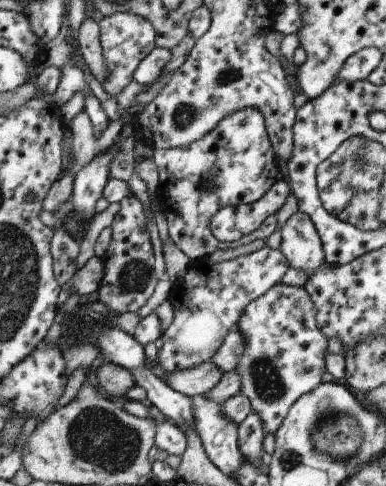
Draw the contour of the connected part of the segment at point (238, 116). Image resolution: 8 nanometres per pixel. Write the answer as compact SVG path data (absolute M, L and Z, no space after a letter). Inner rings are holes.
M250 107L226 115L209 133L188 146L166 150L148 147L143 155L156 165L159 174L157 197L168 225L168 238L188 259L202 259L215 250L228 249L228 243L218 243L212 236L210 219L224 207L254 204L280 180L263 116ZM208 182L213 183L212 188L207 187Z

